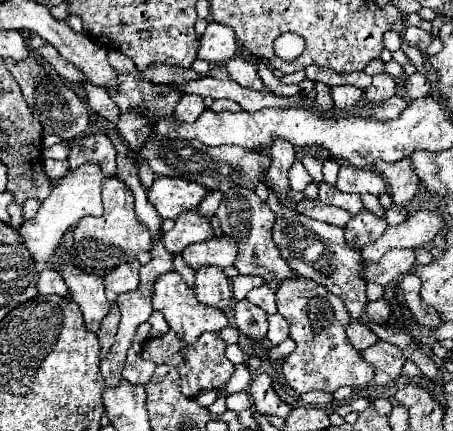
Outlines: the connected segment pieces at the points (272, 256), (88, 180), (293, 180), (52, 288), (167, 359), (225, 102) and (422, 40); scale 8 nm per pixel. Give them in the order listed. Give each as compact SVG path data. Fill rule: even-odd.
M231 187L227 193L223 193L223 201L217 209L217 217L221 219L223 233L233 239L239 247L239 255L235 259L235 267L241 275L259 275L265 281L281 281L287 277L297 277L295 271L287 267L287 263L281 259L275 243L271 241L271 227L275 223L275 213L267 207L265 201L261 201L255 191L247 187Z
M85 163L79 169L69 171L65 177L61 177L53 183L51 193L41 203L37 215L19 227L19 235L23 237L25 247L31 251L33 263L49 263L51 257L55 255L55 249L57 249L63 233L69 227L77 225L77 221L81 217L103 213L103 205L101 205L101 181L103 179L105 179L105 175L99 171L97 163Z
M295 159L293 165L291 165L291 169L289 169L289 183L291 183L291 187L293 187L295 191L303 191L311 181L313 181L313 179L311 179L311 175L307 173L307 169L303 167L303 163L301 163L299 159Z
M55 269L41 271L39 279L37 279L37 287L39 287L41 295L51 295L51 293L67 295L67 285L65 285L63 277Z
M167 331L161 337L147 339L141 355L151 359L157 365L175 365L179 371L179 385L183 395L195 397L201 389L221 389L235 371L235 365L225 357L225 343L217 333L203 333L195 343L183 343L173 331Z
M219 99L211 105L211 109L213 111L233 111L233 113L237 113L237 111L241 111L241 105L231 101L231 99Z
M407 27L403 33L403 39L411 45L415 45L419 51L425 51L431 43L431 33L423 31L421 27Z

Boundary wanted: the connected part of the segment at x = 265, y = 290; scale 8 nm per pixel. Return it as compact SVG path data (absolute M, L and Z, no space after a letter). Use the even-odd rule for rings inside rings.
M261 285L257 289L251 289L247 293L247 299L251 303L255 303L257 307L261 307L263 311L267 311L267 313L275 313L277 311L277 307L275 307L275 291L269 289L267 285Z

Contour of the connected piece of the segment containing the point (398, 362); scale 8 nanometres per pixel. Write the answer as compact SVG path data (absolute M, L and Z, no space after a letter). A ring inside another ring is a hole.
M377 341L375 345L361 351L361 355L375 369L375 377L371 385L385 385L393 381L401 373L401 367L405 363L401 349L387 341Z

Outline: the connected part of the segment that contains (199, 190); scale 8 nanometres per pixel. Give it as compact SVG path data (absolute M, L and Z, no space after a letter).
M157 177L147 189L149 203L157 209L161 219L177 219L183 211L189 211L201 203L207 189L187 179Z

